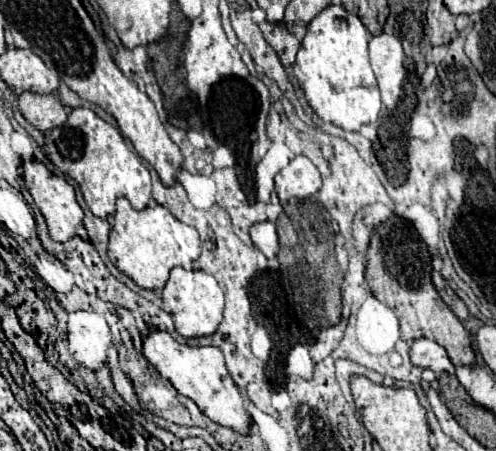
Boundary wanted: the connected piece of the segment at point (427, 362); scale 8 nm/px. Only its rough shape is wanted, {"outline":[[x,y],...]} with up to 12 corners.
{"outline":[[428,338],[414,340],[410,360],[422,370],[454,374],[446,350]]}

